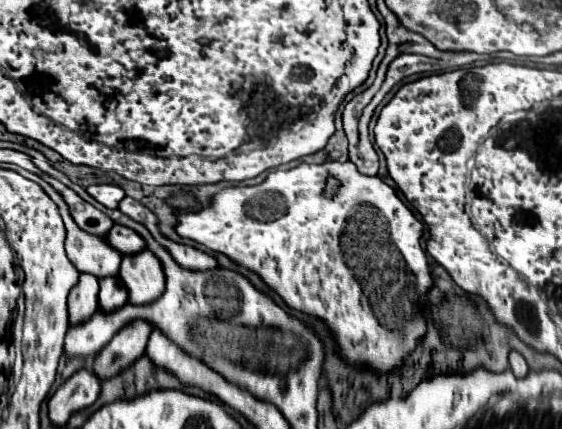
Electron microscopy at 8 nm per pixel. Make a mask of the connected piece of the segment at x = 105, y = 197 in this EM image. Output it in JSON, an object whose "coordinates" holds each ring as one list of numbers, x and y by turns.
{"coordinates":[[93,184,87,186,87,192,105,208,117,208,117,204,125,198,125,192,115,184]]}

